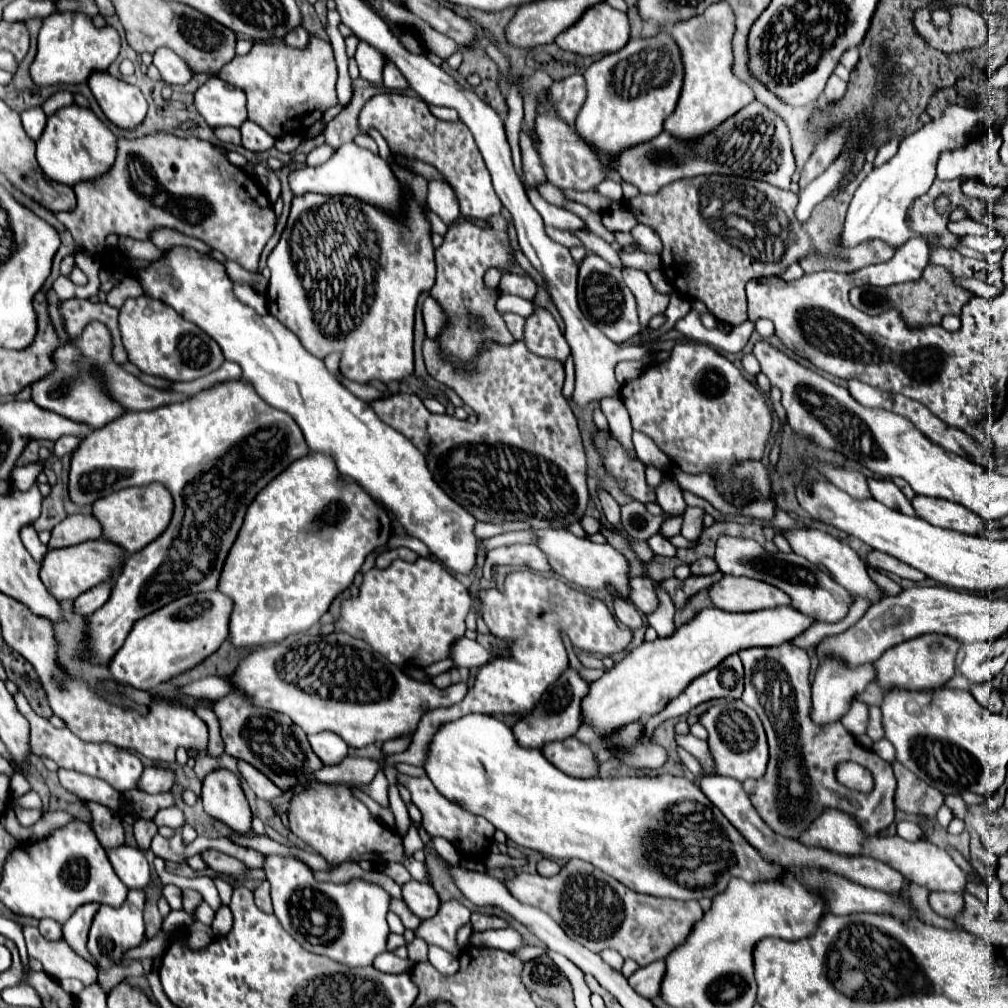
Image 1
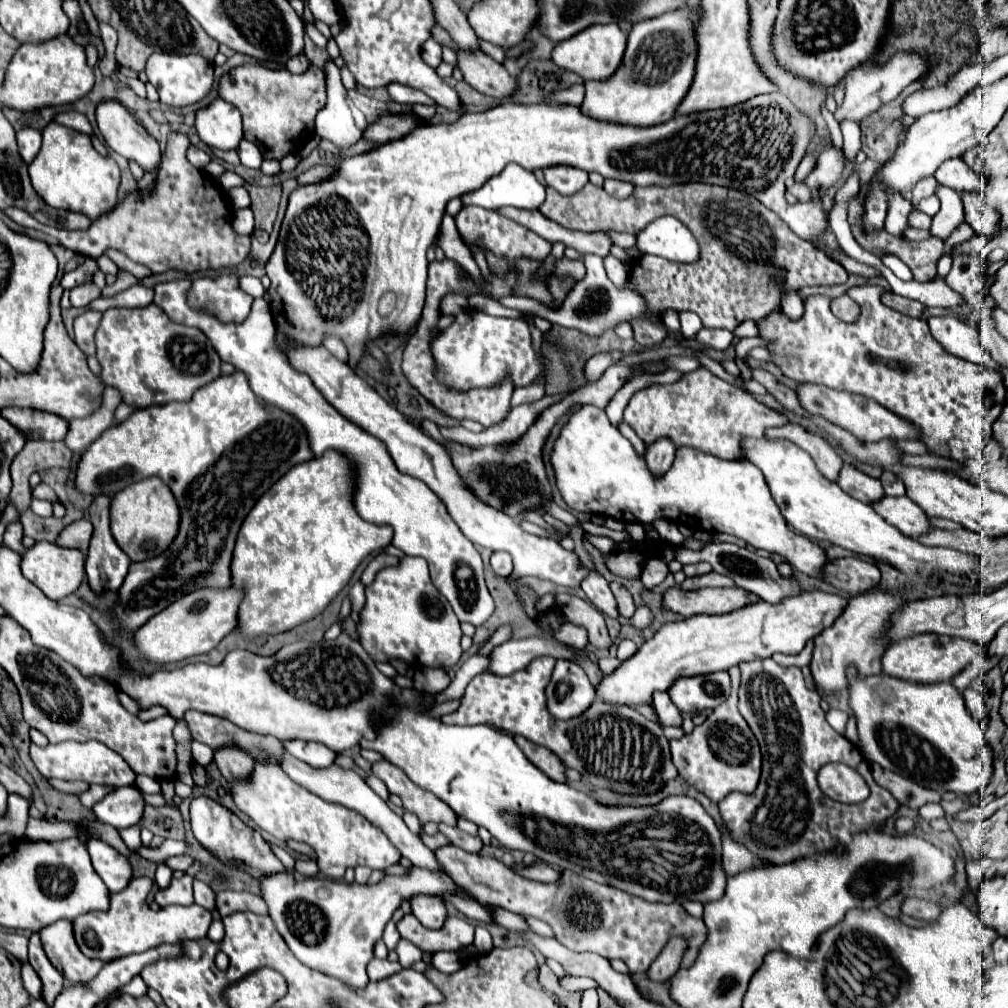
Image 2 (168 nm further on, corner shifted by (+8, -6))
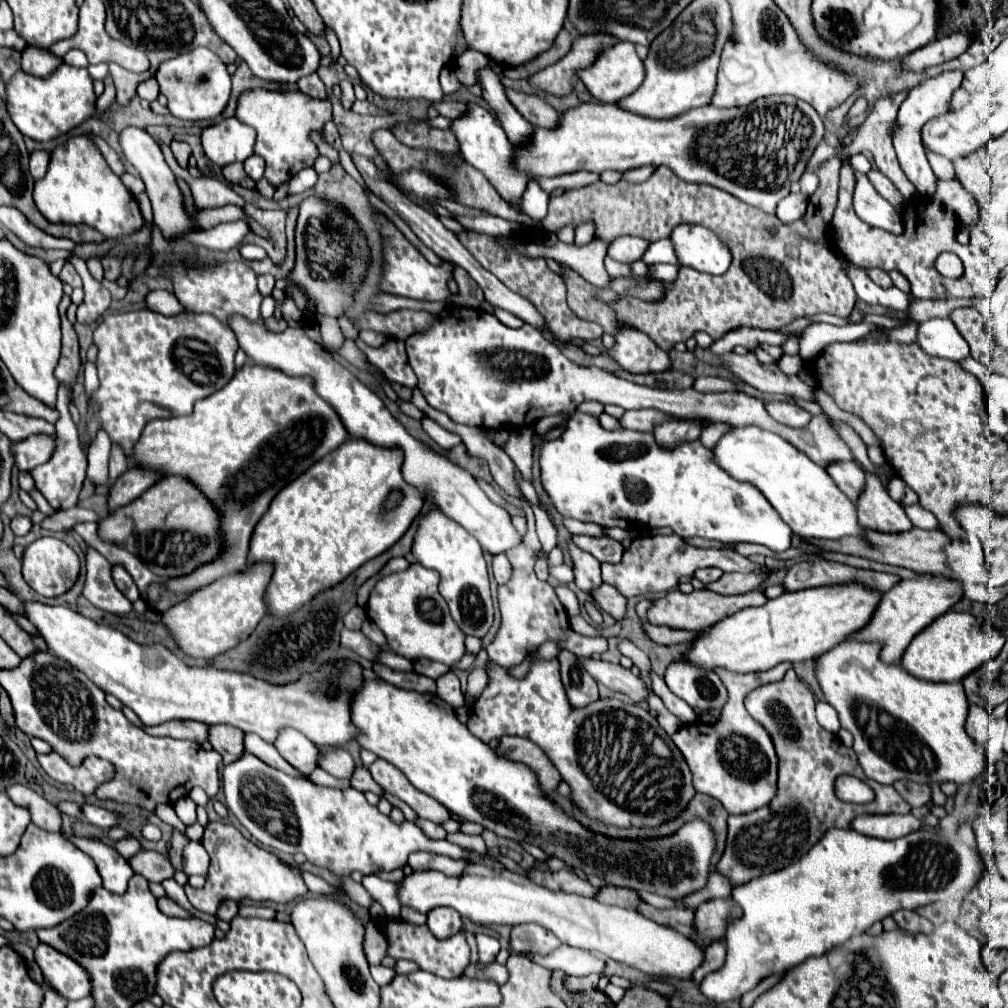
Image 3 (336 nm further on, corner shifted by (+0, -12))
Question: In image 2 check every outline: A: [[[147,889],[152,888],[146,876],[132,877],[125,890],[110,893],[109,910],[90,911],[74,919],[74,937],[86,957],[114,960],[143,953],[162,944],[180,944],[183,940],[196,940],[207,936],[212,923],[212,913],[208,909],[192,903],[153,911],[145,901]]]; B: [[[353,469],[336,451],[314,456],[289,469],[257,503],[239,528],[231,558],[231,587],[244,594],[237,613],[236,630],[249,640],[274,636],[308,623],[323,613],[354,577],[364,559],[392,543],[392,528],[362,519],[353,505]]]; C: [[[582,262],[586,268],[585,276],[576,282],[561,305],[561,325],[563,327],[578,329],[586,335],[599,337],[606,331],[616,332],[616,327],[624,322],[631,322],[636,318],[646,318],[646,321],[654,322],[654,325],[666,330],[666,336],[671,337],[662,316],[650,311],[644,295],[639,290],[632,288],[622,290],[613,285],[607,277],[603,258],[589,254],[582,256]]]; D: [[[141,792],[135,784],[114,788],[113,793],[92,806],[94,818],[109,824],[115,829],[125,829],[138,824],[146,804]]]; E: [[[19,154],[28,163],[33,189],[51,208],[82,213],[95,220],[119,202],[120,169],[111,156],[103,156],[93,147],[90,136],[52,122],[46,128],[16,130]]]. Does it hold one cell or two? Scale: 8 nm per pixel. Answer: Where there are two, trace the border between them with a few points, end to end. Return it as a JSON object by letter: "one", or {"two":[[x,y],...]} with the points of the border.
{"A":"one","B":"one","C":"one","D":"one","E":{"two":[[42,130],[40,149],[30,161],[30,164]]}}

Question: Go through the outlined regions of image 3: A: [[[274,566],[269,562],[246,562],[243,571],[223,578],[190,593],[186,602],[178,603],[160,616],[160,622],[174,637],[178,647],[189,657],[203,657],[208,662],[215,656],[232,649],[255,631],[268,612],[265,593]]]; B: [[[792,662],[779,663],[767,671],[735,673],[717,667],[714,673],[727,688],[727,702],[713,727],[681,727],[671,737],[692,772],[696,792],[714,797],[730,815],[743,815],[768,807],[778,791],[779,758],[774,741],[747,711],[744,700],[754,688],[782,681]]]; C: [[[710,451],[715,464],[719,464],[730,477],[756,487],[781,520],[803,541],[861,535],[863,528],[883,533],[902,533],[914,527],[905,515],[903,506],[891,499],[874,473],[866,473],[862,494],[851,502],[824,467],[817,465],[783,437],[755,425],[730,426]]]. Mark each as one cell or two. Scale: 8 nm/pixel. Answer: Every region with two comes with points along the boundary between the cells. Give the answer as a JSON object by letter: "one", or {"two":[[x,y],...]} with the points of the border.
{"A":"one","B":"one","C":{"two":[[854,502],[853,506],[857,521],[864,527]]}}

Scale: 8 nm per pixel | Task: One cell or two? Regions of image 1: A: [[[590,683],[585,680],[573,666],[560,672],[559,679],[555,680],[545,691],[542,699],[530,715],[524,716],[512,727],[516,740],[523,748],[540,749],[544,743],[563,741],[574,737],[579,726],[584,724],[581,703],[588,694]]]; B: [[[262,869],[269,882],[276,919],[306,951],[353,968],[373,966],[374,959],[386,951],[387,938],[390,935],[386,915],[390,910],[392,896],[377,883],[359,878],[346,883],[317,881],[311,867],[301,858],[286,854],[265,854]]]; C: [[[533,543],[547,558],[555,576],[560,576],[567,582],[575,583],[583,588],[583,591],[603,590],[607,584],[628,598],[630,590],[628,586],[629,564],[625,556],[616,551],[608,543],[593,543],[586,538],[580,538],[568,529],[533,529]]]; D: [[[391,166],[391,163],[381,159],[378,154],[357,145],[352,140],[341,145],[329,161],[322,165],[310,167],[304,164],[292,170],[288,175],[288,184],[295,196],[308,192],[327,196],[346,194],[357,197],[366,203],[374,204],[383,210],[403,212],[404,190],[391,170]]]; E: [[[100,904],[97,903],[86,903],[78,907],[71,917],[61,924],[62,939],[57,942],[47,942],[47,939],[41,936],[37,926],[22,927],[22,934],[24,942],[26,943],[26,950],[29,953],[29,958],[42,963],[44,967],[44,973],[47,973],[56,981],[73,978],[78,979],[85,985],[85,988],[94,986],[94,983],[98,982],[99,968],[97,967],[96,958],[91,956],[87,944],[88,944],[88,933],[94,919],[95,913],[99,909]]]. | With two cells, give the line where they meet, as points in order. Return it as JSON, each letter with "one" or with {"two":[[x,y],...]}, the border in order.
{"A":"one","B":"one","C":"one","D":"one","E":{"two":[[62,937],[81,958],[96,966]]}}

